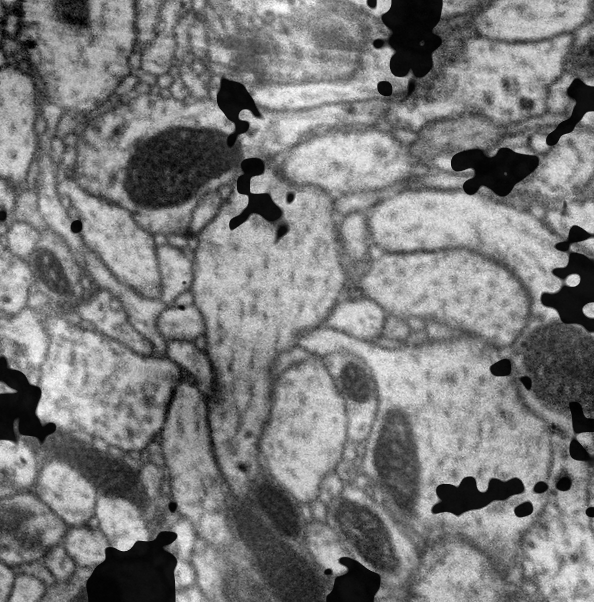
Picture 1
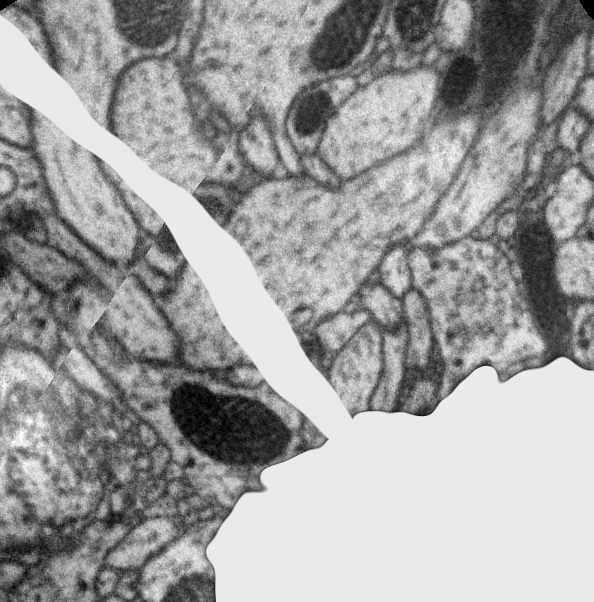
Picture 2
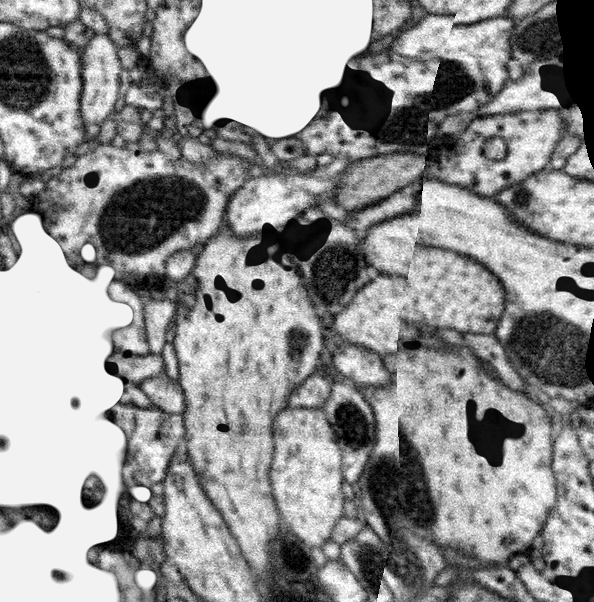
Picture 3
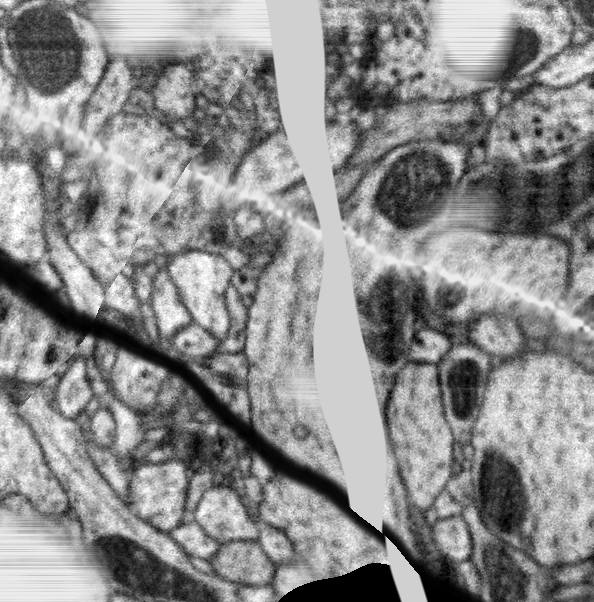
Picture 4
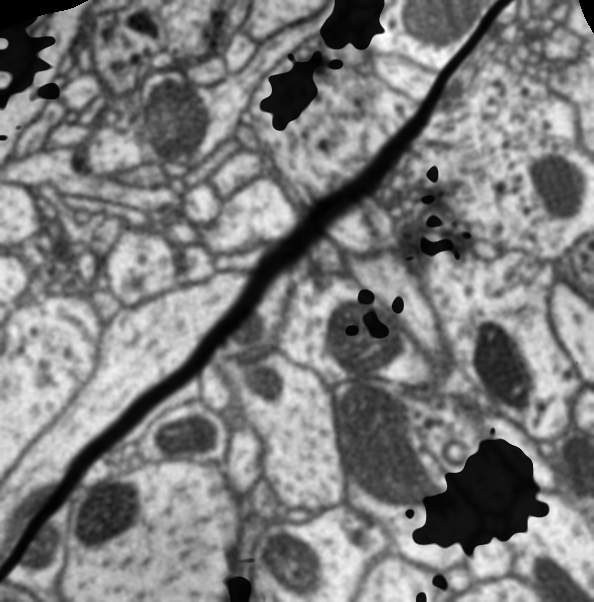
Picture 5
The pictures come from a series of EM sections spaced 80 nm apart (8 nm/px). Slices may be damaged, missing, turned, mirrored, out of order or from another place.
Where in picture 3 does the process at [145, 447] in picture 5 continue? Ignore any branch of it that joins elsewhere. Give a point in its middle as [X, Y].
[351, 417]

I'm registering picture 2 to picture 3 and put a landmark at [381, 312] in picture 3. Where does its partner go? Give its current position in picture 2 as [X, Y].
[188, 177]

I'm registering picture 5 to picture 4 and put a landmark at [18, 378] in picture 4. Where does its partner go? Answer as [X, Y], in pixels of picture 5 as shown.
[91, 44]

